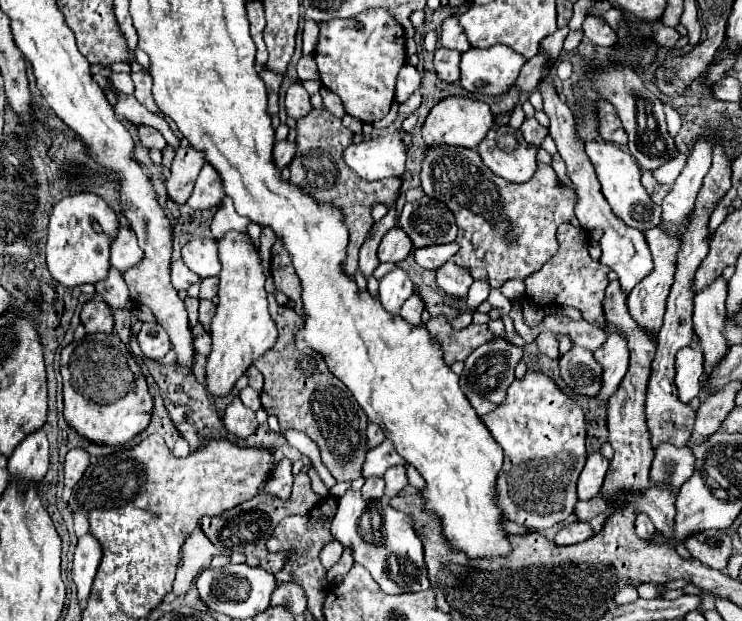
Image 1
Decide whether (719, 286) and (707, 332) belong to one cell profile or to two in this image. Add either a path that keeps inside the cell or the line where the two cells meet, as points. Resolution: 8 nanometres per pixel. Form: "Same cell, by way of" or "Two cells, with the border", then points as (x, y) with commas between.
Same cell, by way of (702, 323)

